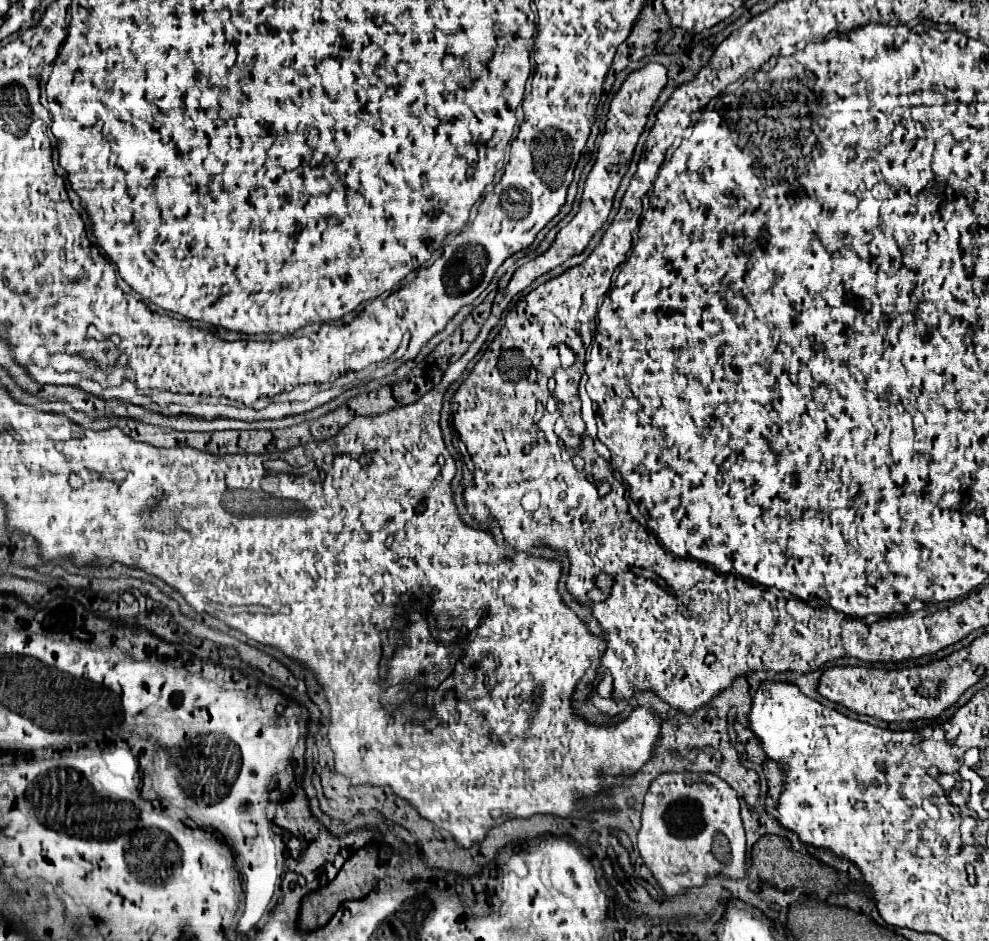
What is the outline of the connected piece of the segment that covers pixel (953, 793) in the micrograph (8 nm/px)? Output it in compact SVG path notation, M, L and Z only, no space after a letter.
M969 781L964 782L964 792L956 787L953 787L949 793L949 798L951 799L951 805L958 807L963 810L963 802L967 801L970 797L971 783Z

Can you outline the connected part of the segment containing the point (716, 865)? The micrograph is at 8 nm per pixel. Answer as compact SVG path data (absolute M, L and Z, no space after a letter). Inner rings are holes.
M660 774L650 784L644 798L638 850L666 898L684 894L688 888L704 886L704 880L710 876L728 876L734 880L744 878L748 872L746 838L736 790L714 774ZM723 846L732 846L730 864L720 864L724 862Z

